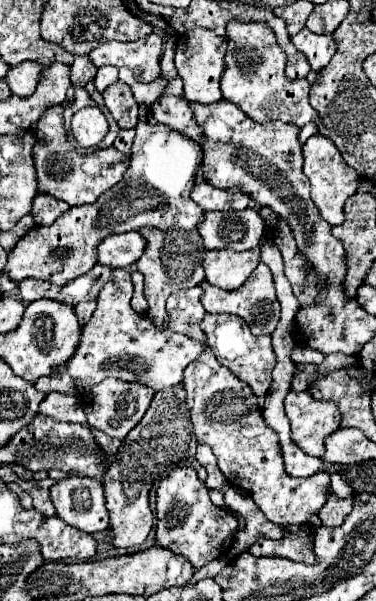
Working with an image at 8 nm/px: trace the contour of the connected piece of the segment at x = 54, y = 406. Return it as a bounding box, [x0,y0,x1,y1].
[38,392,86,424]

